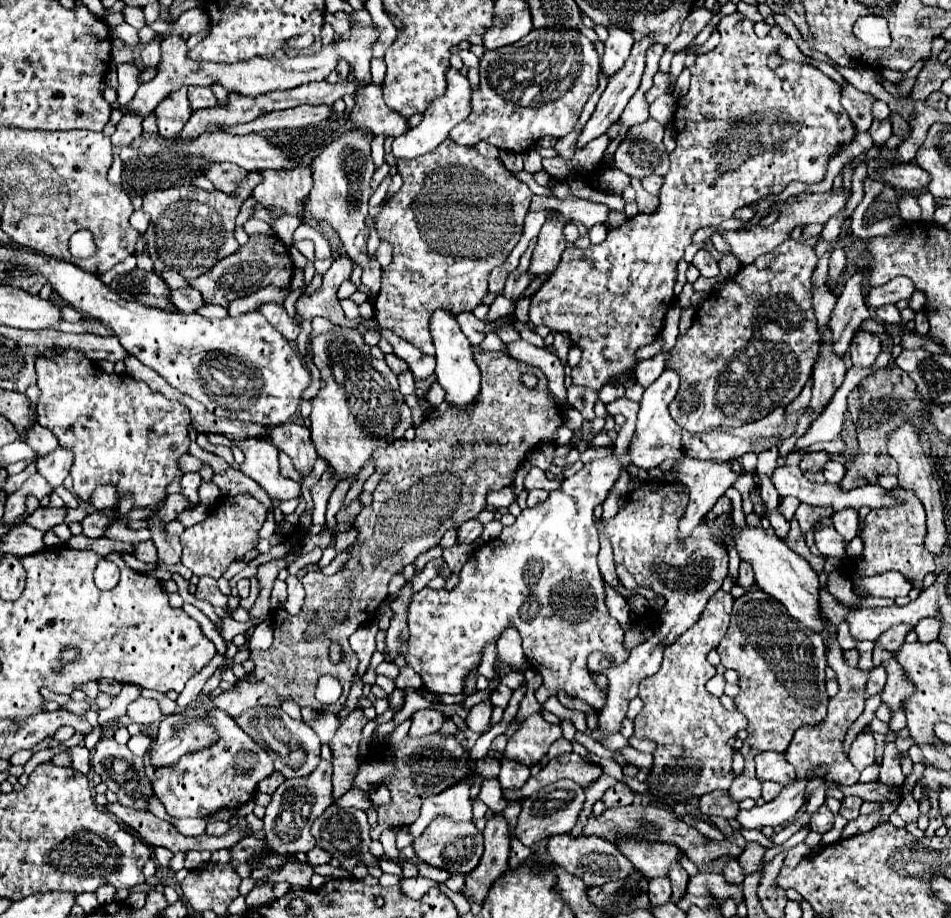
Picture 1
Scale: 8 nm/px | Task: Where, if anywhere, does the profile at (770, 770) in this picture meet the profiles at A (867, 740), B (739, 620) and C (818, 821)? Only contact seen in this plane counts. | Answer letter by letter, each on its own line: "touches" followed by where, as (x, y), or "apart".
A: apart
B: touches (754, 761)
C: apart

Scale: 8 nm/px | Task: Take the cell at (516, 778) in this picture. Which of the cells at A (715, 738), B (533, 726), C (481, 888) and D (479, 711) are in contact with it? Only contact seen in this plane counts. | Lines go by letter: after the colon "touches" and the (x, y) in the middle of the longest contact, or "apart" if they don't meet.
A: apart
B: touches (515, 762)
C: apart
D: apart

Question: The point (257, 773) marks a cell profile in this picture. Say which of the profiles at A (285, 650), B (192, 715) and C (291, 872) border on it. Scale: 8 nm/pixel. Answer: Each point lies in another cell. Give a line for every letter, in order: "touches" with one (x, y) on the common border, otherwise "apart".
A: touches (224, 711)
B: touches (200, 750)
C: apart

